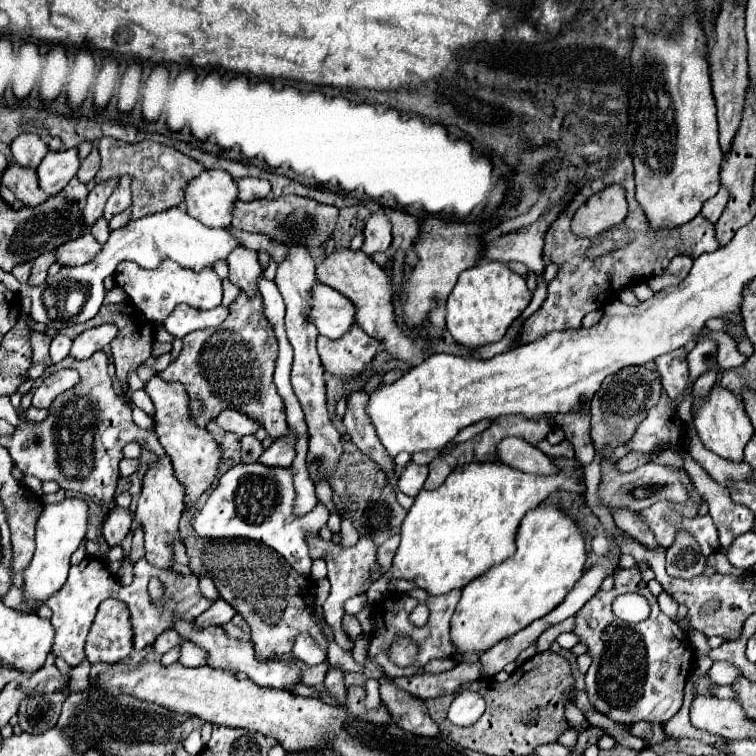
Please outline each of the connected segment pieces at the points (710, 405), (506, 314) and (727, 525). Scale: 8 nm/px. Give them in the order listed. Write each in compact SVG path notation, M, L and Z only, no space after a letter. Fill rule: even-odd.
M716 384L708 392L708 396L694 400L694 412L692 414L694 414L696 434L700 436L702 444L708 450L716 452L718 456L722 456L726 460L734 460L734 462L742 460L744 446L748 444L750 436L754 434L754 428L752 428L750 418L744 412L744 404L742 404L740 396L736 396L736 392L728 392L728 388L722 388Z
M480 262L458 276L454 290L446 304L446 330L454 340L468 348L480 348L502 340L510 324L530 304L532 292L528 292L526 280L512 272L504 262Z
M684 448L678 453L684 458L684 467L689 476L694 480L698 492L708 500L710 504L710 516L718 528L720 544L728 548L736 534L744 534L754 524L754 514L740 504L734 504L728 496L728 490L722 488L718 482L714 482L706 470L702 468Z

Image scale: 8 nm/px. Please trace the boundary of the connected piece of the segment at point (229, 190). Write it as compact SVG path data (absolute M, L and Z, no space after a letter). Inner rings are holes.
M204 170L186 186L184 208L210 228L228 228L236 200L238 188L226 170Z

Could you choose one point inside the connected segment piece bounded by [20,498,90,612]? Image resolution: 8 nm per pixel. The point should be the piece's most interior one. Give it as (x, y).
(61, 527)

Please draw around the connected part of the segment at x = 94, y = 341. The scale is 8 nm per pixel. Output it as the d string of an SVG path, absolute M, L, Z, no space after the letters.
M102 324L98 328L90 328L86 332L82 332L70 348L70 358L90 358L94 352L102 350L104 346L108 346L112 342L112 338L116 336L116 326L112 324Z

